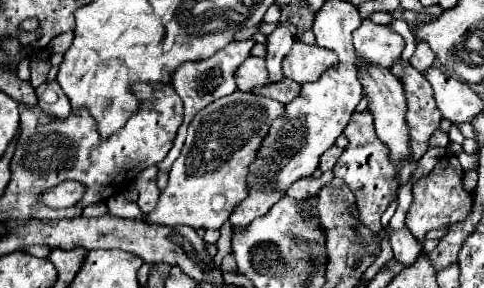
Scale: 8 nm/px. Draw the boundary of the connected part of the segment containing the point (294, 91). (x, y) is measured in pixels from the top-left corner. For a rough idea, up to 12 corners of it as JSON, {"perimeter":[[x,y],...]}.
{"perimeter":[[288,78],[251,89],[255,95],[284,104],[300,93],[301,85]]}

